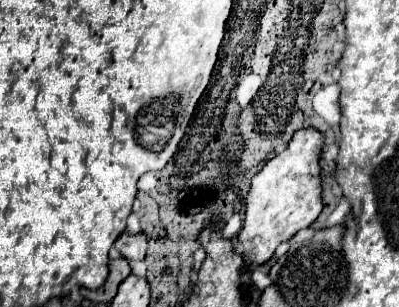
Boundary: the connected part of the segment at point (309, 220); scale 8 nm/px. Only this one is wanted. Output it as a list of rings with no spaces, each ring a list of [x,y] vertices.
[[[306,127],[294,133],[288,147],[272,157],[252,179],[252,187],[246,195],[246,219],[238,233],[240,243],[248,245],[250,239],[260,237],[258,245],[248,253],[244,249],[244,259],[248,265],[260,265],[268,261],[276,247],[288,241],[300,229],[310,227],[322,211],[322,167],[320,151],[324,143],[324,133]]]

